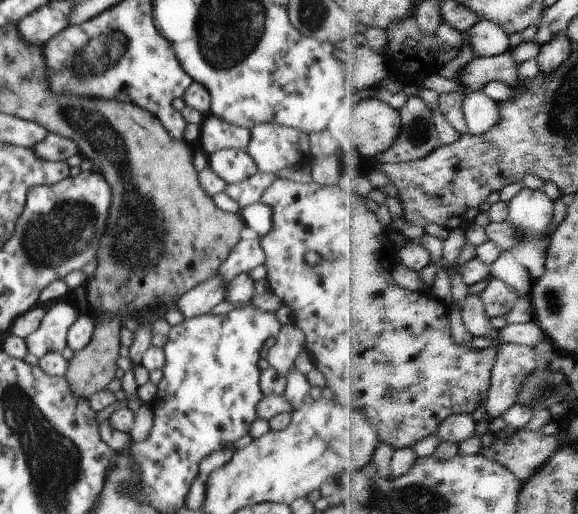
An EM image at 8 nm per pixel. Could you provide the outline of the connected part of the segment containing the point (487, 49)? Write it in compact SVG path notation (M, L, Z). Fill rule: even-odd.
M482 20L463 34L478 57L495 57L510 50L507 30L492 21Z

